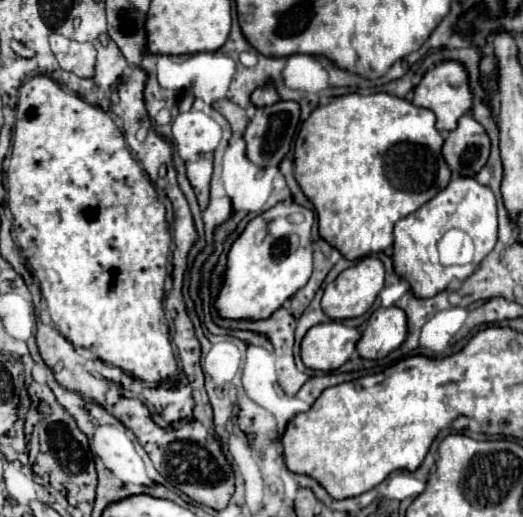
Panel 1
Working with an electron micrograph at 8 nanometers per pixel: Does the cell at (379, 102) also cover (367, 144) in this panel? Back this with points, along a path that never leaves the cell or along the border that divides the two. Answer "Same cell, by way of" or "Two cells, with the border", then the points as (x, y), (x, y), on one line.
Same cell, by way of (366, 136)

